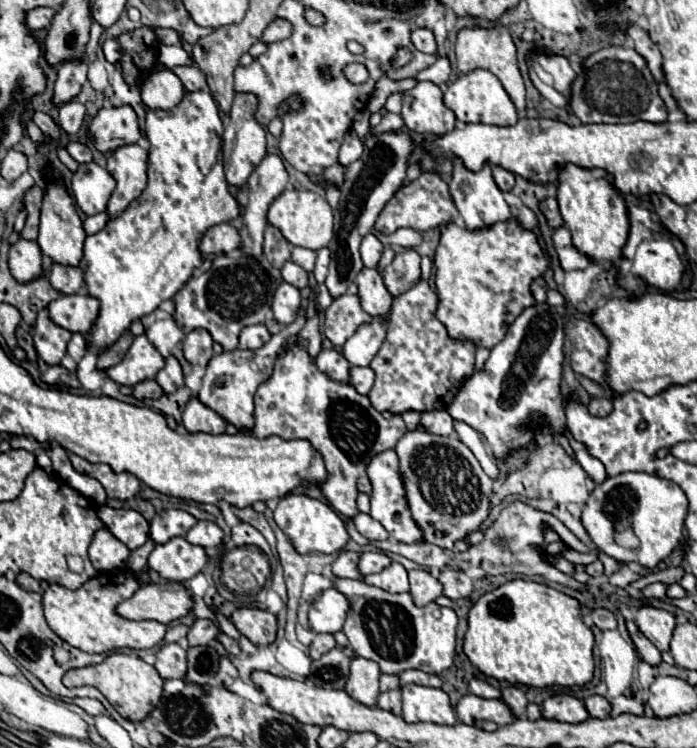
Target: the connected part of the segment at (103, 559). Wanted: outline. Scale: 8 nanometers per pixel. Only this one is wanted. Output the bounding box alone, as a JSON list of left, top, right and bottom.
[89,530,129,572]

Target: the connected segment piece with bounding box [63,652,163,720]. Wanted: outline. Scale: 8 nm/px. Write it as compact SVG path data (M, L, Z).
M123 652L109 654L101 664L69 670L63 682L67 688L85 684L97 688L109 700L109 704L127 720L143 720L157 706L163 692L163 678L157 674L157 670L151 664L143 662L141 658Z

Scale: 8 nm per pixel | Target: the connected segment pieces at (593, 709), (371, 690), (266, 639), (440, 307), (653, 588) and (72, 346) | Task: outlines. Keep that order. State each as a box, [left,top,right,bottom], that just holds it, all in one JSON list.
[[583,696,611,720],[345,654,381,706],[231,608,277,646],[435,220,547,348],[641,582,667,599],[67,334,85,362]]

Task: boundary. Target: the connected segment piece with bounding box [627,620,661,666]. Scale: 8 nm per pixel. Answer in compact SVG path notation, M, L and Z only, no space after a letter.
M633 620L627 622L627 630L629 630L629 636L631 636L631 640L633 640L639 656L641 656L647 664L659 666L659 664L661 664L661 652L653 646L653 642L649 642L649 640L639 632L639 628L635 626Z

